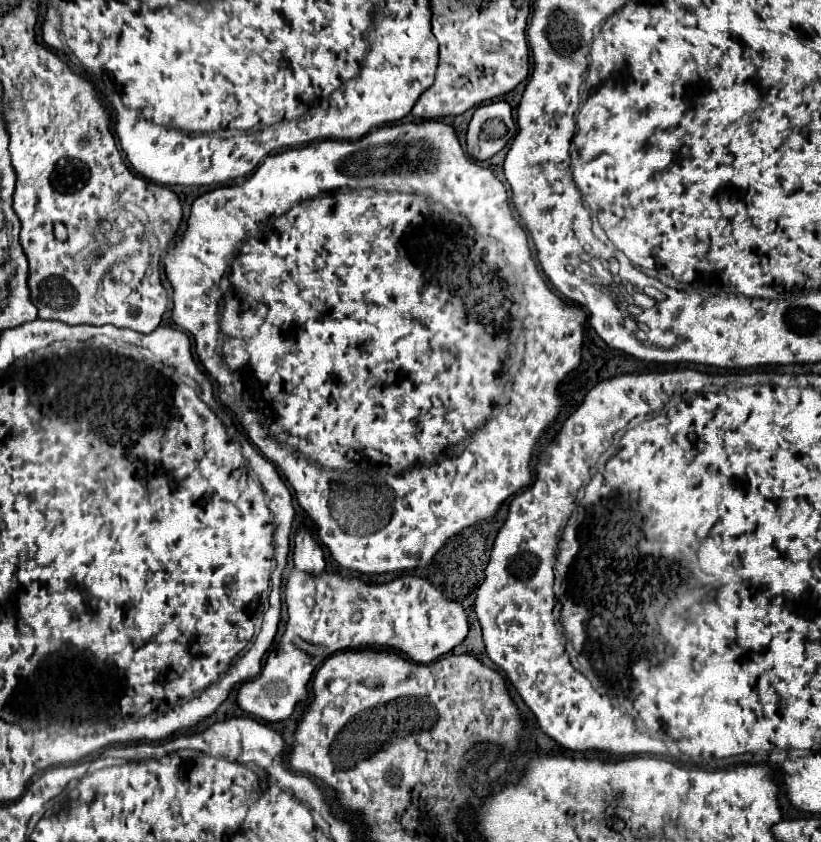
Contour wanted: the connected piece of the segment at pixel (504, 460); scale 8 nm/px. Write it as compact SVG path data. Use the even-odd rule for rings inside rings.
M438 120L408 122L408 124L390 124L390 126L376 128L374 132L366 134L364 138L360 138L360 140L356 140L356 142L338 142L338 140L326 142L326 140L324 140L324 142L312 142L312 144L308 144L308 146L304 146L304 148L288 148L288 150L284 150L284 152L278 152L278 154L268 156L268 158L262 162L262 166L260 166L250 178L246 178L242 184L220 186L220 188L210 190L210 192L206 192L206 194L202 194L200 198L194 200L192 212L190 212L190 218L188 218L188 222L186 222L186 230L184 230L182 238L174 244L174 248L170 248L170 250L166 252L164 272L166 272L166 278L168 278L170 286L172 286L172 290L174 290L174 294L172 294L172 300L174 300L172 322L174 322L178 328L188 330L188 332L194 336L196 354L198 354L200 362L204 364L204 368L206 368L206 372L208 372L210 378L217 382L218 398L221 404L226 406L225 408L231 410L234 416L238 416L239 425L244 432L246 432L249 441L254 444L256 448L260 448L260 452L264 452L264 456L266 456L270 462L274 462L274 464L280 468L280 472L284 474L284 478L286 478L286 480L290 482L290 486L294 488L298 504L302 506L302 510L304 510L304 512L308 514L308 518L312 520L314 532L316 532L318 540L330 550L334 562L338 562L342 568L360 572L360 574L364 574L364 576L388 574L388 572L404 572L404 570L414 570L414 568L426 568L426 566L432 562L432 558L436 556L436 552L444 546L444 542L446 542L448 538L452 538L452 536L458 534L456 530L474 526L474 524L478 524L478 522L490 522L490 520L496 516L498 508L502 506L502 502L504 502L508 496L516 494L520 488L526 488L526 486L530 484L530 480L532 480L530 460L532 460L534 448L536 448L538 440L540 440L540 438L548 432L548 428L554 424L554 420L558 418L560 408L562 408L562 398L560 398L560 394L558 394L558 384L560 384L574 368L578 368L578 366L580 366L580 360L582 360L582 338L584 338L584 326L582 326L582 324L584 324L584 320L586 320L582 308L580 308L580 306L568 306L566 302L562 302L562 300L550 290L547 282L540 276L540 272L538 272L538 268L536 268L536 262L532 260L532 252L528 246L528 236L526 236L526 232L522 230L522 226L520 226L517 218L514 218L514 212L512 212L512 206L510 206L510 202L508 202L508 192L506 192L504 184L502 184L488 168L474 164L474 162L466 156L466 152L462 150L462 146L460 146L460 142L458 142L458 138L456 138L454 128L448 126L448 124L444 124L444 122L438 122ZM426 198L428 198L430 202L436 202L436 204L444 206L446 210L452 210L452 212L436 212L434 206L432 206ZM460 214L468 216L468 220L470 220L472 226L470 226L466 220L462 220ZM262 220L268 220L268 222L264 224L264 228L258 232L258 236L250 236L250 232L254 232L254 228L258 228L258 224L262 224ZM506 260L514 266L516 272L508 266ZM446 268L448 268L448 302L446 302L446 288L444 288L444 276L446 276L444 270L446 270ZM218 296L222 296L222 302L220 302L220 328L218 328ZM280 444L288 446L288 448L294 450L294 452L300 452L300 456L292 456L292 452L280 452ZM358 462L364 462L364 464L366 464L366 482L360 482L360 480L358 480L358 482L356 482L356 480L344 482L344 480L342 480L344 474L338 474L338 472L324 472L324 468L326 468L326 470L348 470L356 466ZM312 466L316 468L316 472L310 472ZM390 468L396 468L399 472L397 474L400 474L402 470L406 470L406 468L412 468L412 470L402 472L402 476L390 476L390 473L393 474L393 470Z

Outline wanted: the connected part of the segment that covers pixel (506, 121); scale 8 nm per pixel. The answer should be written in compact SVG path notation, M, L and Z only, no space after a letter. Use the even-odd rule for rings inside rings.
M498 100L492 104L482 104L476 108L470 120L466 150L478 162L488 160L516 136L516 130L518 128L508 102Z

